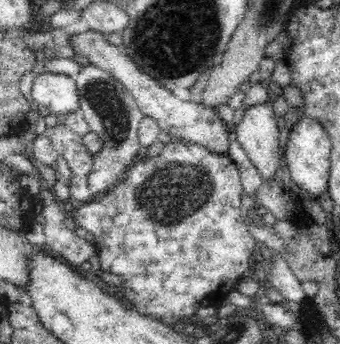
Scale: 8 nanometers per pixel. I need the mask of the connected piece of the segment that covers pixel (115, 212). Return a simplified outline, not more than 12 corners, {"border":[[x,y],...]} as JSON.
{"border":[[172,140],[76,204],[101,272],[180,327],[256,241],[228,154]]}

